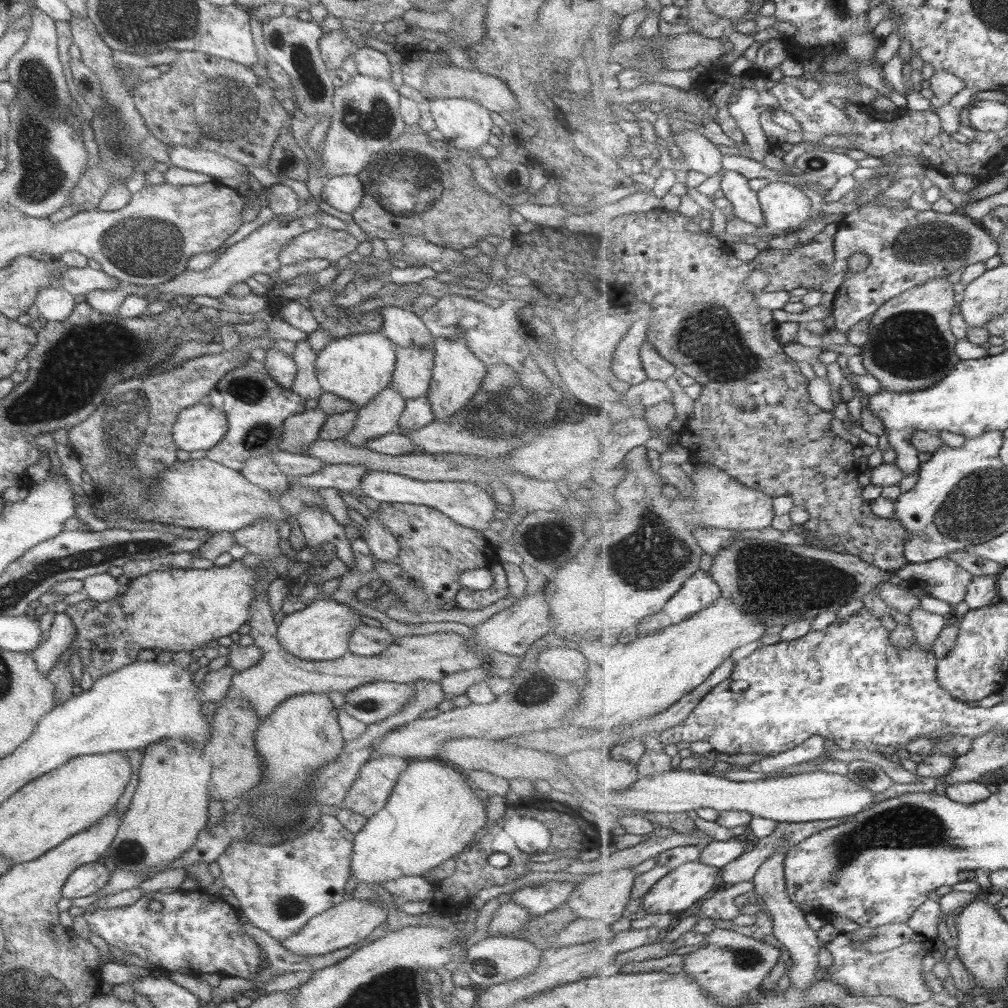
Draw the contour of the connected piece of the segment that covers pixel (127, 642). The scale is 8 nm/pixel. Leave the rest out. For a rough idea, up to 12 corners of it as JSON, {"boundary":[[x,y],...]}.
{"boundary":[[240,560],[157,570],[66,606],[79,688],[141,650],[236,632],[257,590]]}

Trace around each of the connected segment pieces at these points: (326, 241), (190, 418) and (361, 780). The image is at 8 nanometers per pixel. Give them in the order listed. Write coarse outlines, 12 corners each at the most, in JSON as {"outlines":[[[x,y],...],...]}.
{"outlines":[[[319,227],[294,236],[278,264],[354,256],[345,230]],[[199,402],[179,411],[172,442],[183,452],[221,441],[225,415]],[[372,756],[340,805],[369,819],[385,805],[407,763]]]}

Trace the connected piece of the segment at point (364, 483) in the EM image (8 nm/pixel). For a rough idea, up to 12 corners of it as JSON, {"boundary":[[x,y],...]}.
{"boundary":[[361,477],[370,504],[427,506],[459,526],[487,529],[494,499],[470,482]]}

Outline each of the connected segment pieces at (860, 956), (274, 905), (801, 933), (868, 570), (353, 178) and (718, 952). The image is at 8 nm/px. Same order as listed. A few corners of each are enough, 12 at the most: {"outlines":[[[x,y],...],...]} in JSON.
{"outlines":[[[845,932],[824,944],[830,980],[854,995],[932,1002],[933,937],[874,951]],[[333,816],[215,860],[230,900],[282,941],[343,900],[352,836]],[[781,847],[752,883],[792,965],[790,984],[818,981],[818,932],[787,892]],[[740,540],[710,575],[767,627],[836,612],[893,577],[860,556]],[[357,175],[323,179],[320,197],[349,214],[364,194]],[[727,928],[684,954],[724,1005],[746,1003],[781,950]]]}

